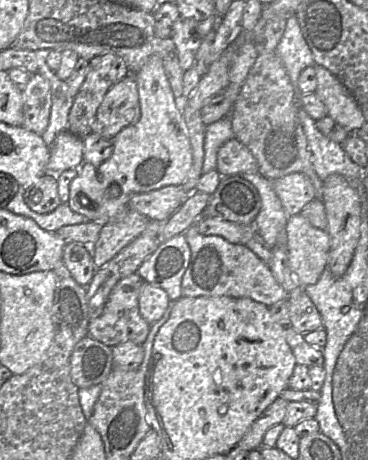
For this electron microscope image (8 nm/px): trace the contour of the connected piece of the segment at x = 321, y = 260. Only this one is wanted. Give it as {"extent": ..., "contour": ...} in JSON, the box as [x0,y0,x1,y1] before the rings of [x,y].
{"extent":[286,214,330,286],"contour":[[[300,214],[286,223],[290,270],[299,286],[315,284],[327,269],[330,238]]]}

